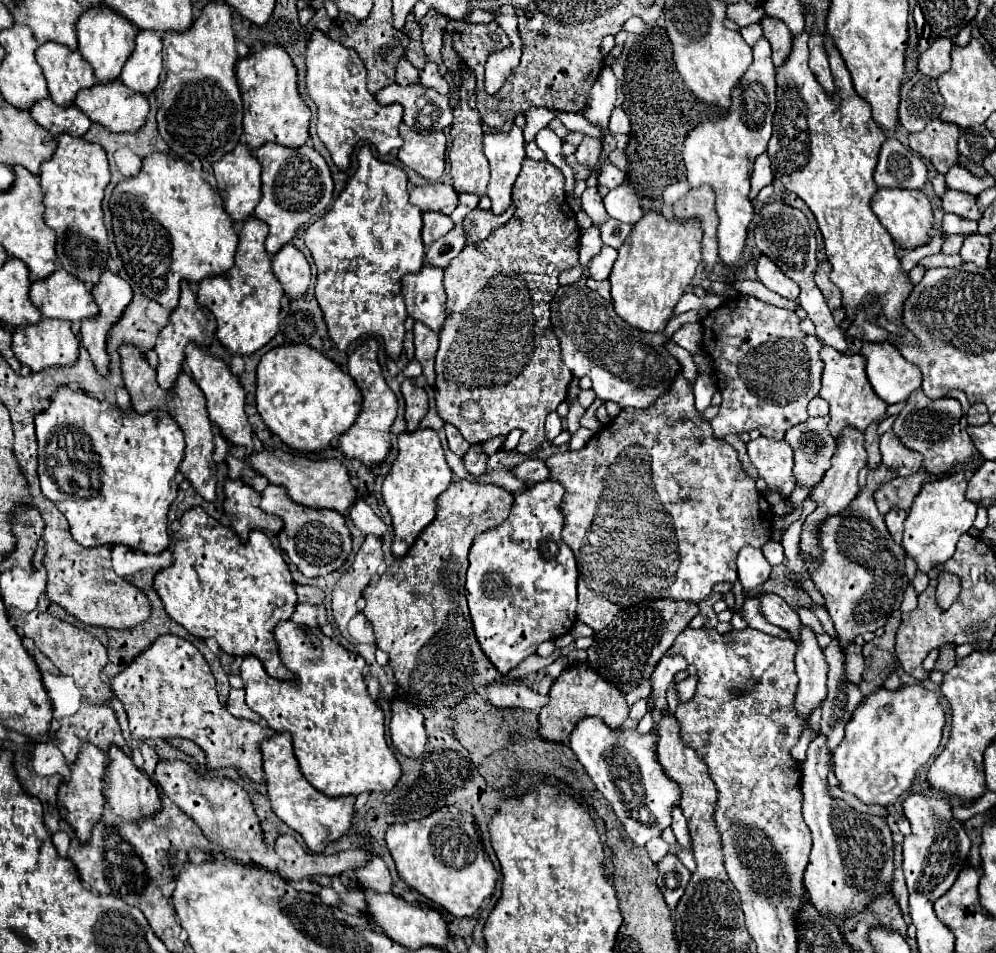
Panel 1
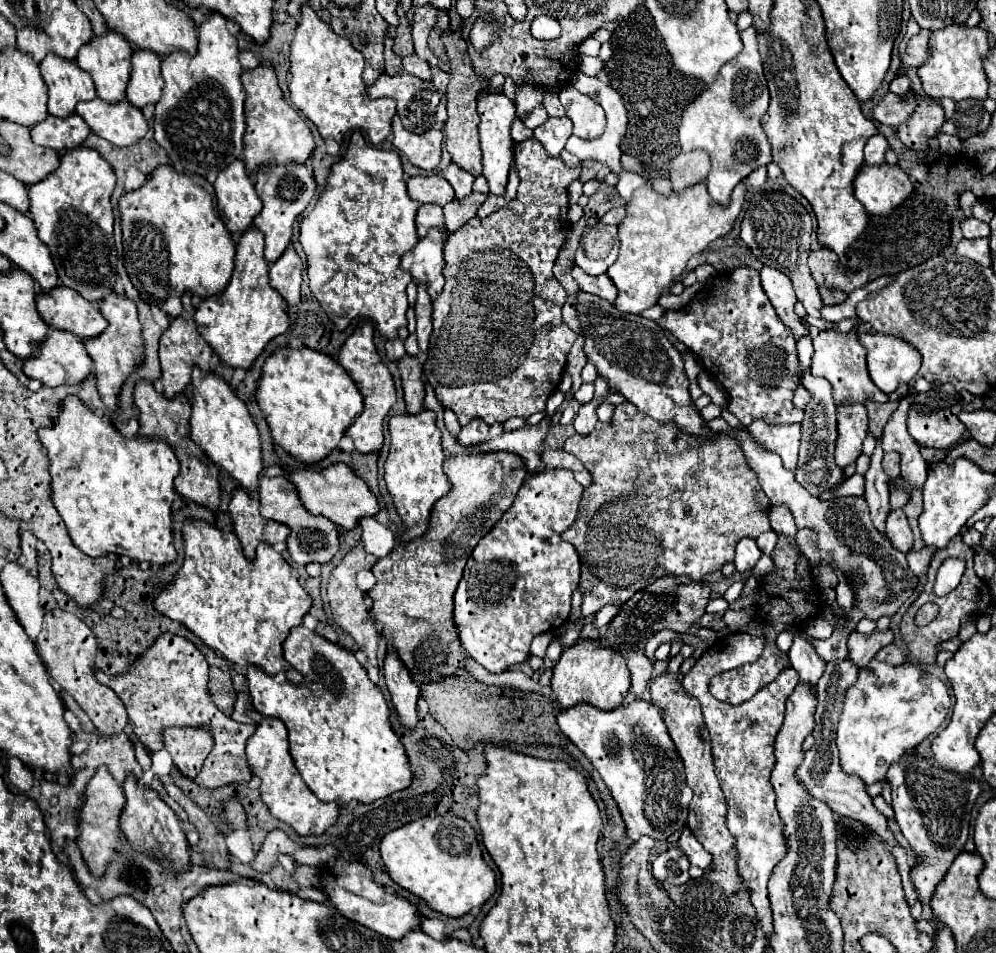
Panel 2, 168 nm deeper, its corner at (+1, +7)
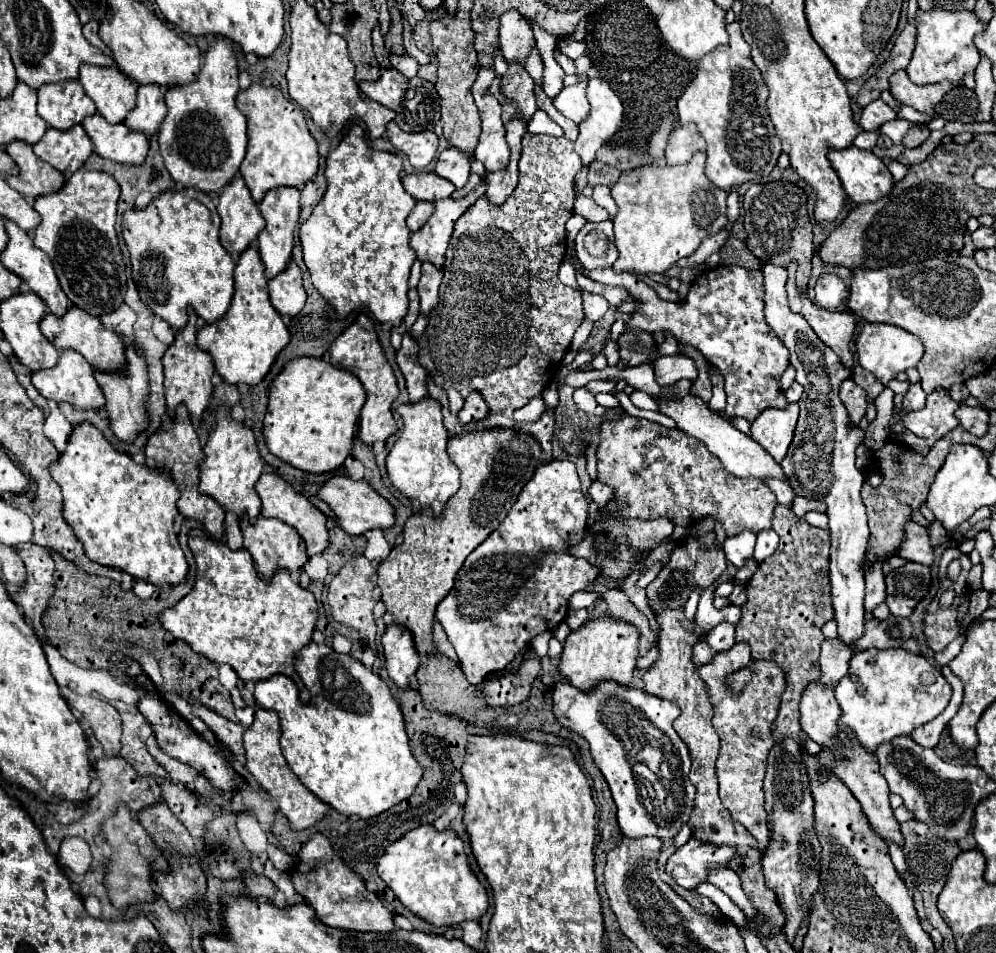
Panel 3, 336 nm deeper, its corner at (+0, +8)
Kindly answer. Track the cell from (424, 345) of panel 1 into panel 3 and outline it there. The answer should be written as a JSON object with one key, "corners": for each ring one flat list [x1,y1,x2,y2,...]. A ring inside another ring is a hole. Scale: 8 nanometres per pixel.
{"corners":[[422,262,422,278,418,282,418,294,420,294,420,312,430,314,430,310,438,304,438,288,442,280,442,270,436,266]]}

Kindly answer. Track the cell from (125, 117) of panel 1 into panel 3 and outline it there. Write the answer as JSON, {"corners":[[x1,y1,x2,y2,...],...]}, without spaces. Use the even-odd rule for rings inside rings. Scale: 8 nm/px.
{"corners":[[100,114,88,116,82,122,88,138,94,144,94,152,118,164,138,166,146,160,148,138,144,134,132,132,126,124,108,124]]}

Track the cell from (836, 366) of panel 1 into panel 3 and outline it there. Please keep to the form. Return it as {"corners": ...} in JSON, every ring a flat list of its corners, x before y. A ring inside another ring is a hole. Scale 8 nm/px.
{"corners":[[796,262,788,264,788,282,786,282,786,290,788,290,788,300,790,300,790,308,798,314,802,314,808,324,812,326,812,330,818,334,818,338,830,346,840,360,852,368,852,352,850,352,850,340,854,334,854,326,856,326,856,318,850,312,830,312,824,308,818,308,808,294,800,294,798,286,796,286]]}

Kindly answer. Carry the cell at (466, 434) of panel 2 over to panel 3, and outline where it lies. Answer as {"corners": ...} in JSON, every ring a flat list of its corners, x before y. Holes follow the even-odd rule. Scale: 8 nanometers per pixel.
{"corners":[[470,394,464,400,464,406,458,412,458,418,462,424,470,424,470,422,484,420,486,414,488,414,488,404,484,402,484,398,480,398,480,394]]}

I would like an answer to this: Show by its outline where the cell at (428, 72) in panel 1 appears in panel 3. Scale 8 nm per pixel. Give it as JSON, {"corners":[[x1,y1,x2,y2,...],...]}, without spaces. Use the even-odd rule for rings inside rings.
{"corners":[[402,54,402,56,390,56,390,62,392,62,392,68,396,68,400,74,404,74,406,78,412,78,416,76,418,72,418,62,414,58,410,58,408,54]]}

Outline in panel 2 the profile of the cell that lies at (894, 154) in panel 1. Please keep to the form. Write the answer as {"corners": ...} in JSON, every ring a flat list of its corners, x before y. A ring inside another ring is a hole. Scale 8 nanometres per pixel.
{"corners":[[873,135,865,145,865,163,867,165,883,165,885,153,889,149,891,149,891,145,883,135]]}

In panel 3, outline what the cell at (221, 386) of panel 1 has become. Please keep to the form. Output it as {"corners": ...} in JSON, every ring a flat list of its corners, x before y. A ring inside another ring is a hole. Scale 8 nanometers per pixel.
{"corners":[[226,406,218,408,216,426,208,436,208,442,204,446,204,462,200,464,200,494,214,498,224,510,236,514,238,520,248,518,250,522,256,522,256,518,260,516,260,498,254,490,254,484,258,482,262,470,264,462,258,454,252,430,236,422]]}

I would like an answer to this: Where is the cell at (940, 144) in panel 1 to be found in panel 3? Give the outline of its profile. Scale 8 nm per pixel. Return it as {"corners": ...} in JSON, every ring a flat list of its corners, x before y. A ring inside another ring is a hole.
{"corners":[[898,70,896,74,892,74,890,78,890,94,894,96,896,102,908,104,924,114,934,116,934,108,936,104,944,98,944,94,948,90,952,90,952,82,938,82,932,86,916,86,904,70]]}

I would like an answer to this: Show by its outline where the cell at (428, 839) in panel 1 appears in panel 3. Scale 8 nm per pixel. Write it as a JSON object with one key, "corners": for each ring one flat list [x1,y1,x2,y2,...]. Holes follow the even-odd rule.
{"corners":[[420,826,392,842,378,862,378,876,412,914,434,926,480,920,490,904,486,888,470,870,464,842,454,832,436,832,432,826]]}

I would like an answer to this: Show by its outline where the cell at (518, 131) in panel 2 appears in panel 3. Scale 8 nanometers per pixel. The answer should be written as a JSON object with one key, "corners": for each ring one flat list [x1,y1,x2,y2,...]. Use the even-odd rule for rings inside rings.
{"corners":[[508,62,508,72,500,76,502,84,500,90,506,102,502,106,502,120,510,122,512,114,519,112,522,120,528,120,537,111,536,98,534,98,534,80,518,62]]}

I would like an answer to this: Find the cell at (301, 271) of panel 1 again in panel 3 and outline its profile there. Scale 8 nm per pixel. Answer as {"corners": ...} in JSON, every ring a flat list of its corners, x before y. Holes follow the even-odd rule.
{"corners":[[290,262,284,272,268,282,270,302,282,316,298,316,306,302,306,290,302,286,302,272,300,268]]}

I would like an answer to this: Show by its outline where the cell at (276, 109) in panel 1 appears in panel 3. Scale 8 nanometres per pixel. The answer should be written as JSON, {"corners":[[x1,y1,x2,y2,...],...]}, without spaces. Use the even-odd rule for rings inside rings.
{"corners":[[252,84,248,90,238,92,236,108,248,120,248,150,240,164,240,174,258,204,276,186,300,188,314,180,318,172,316,140,310,136,304,114,296,104,286,100,278,88]]}

